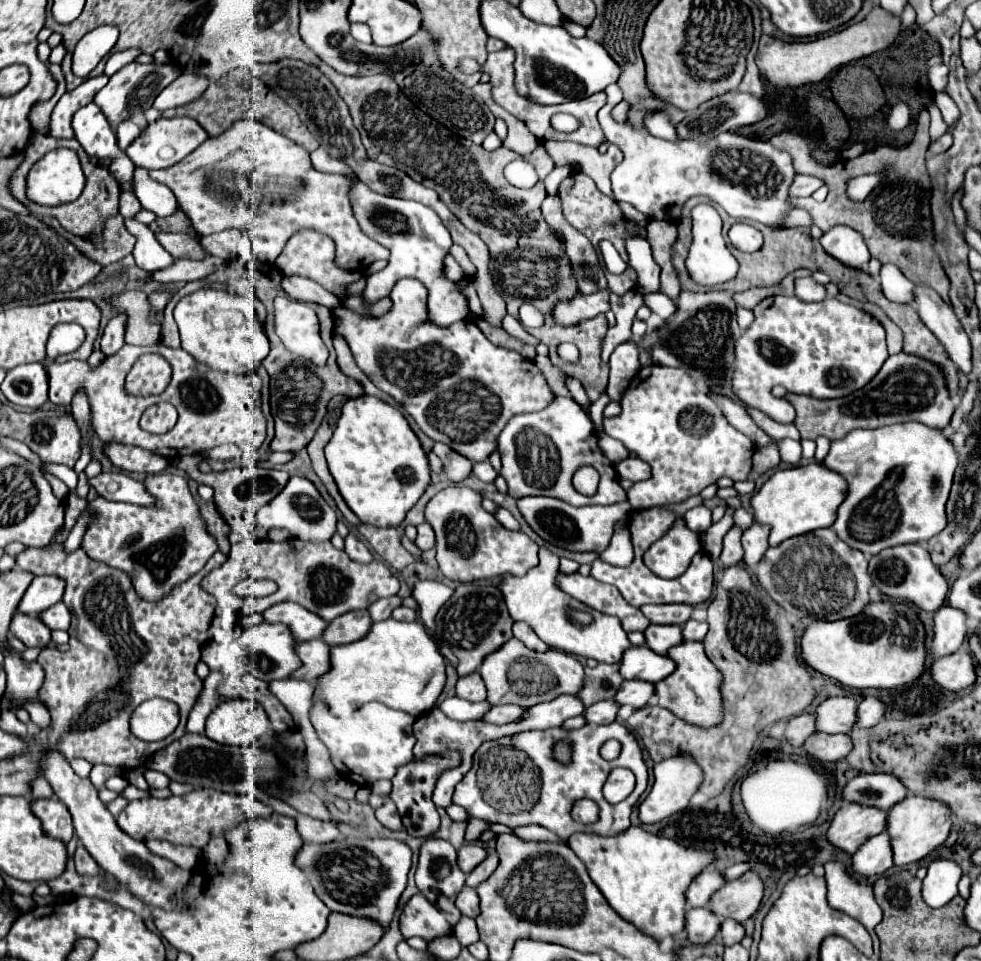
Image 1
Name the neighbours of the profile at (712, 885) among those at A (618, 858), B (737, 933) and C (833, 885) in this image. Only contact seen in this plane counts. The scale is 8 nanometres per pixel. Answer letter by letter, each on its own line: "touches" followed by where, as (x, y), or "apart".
A: touches (688, 887)
B: apart
C: apart

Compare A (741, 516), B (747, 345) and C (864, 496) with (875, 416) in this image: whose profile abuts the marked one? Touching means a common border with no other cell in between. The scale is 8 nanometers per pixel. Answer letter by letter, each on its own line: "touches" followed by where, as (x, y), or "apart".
A: apart
B: touches (841, 396)
C: touches (888, 425)

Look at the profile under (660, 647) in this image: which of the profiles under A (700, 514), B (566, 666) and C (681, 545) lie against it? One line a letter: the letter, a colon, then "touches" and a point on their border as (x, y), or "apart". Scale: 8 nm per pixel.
A: apart
B: apart
C: apart

